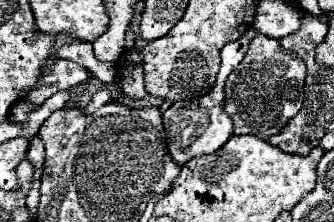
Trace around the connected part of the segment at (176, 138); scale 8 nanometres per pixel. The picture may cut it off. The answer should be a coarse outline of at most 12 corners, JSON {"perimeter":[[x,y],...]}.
{"perimeter":[[257,30],[220,51],[212,91],[164,111],[168,149],[178,165],[220,149],[232,135],[224,81]]}

